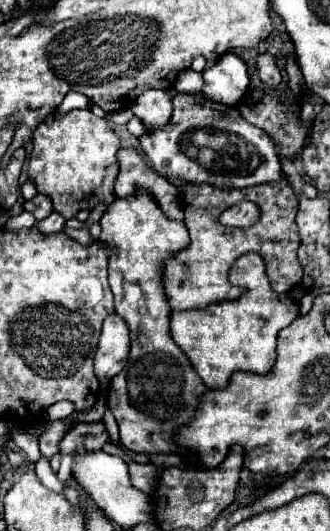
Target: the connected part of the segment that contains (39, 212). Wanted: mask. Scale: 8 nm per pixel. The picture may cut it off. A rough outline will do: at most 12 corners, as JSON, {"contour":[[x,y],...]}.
{"contour":[[36,195],[24,203],[36,219],[44,219],[54,211],[46,195]]}

